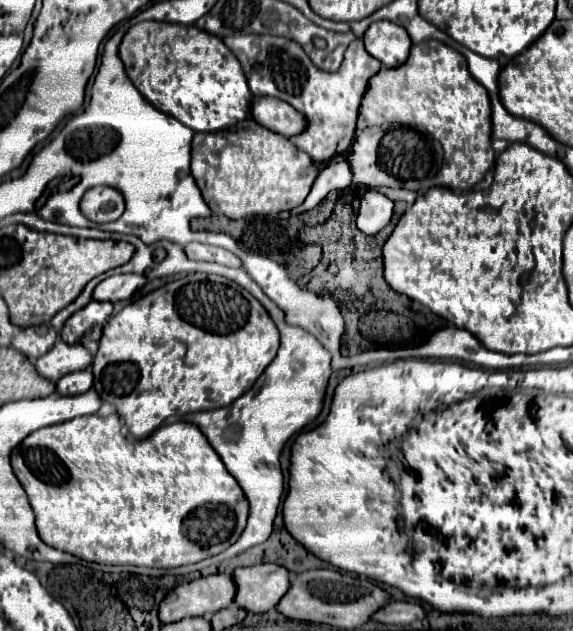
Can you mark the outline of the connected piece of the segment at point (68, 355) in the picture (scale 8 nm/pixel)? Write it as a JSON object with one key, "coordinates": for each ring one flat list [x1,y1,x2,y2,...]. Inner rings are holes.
{"coordinates":[[57,341,51,351,47,351,43,357,35,361,35,367,45,379,55,383,59,377,67,373,87,369,91,361,93,355,83,345,69,345,65,341]]}

